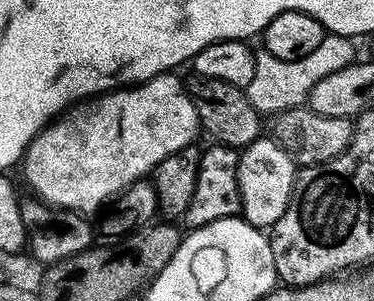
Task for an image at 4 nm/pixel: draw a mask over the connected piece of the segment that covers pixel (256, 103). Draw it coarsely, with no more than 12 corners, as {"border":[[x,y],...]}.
{"border":[[329,32],[315,52],[280,61],[257,50],[245,100],[262,115],[305,106],[318,81],[357,60]]}

